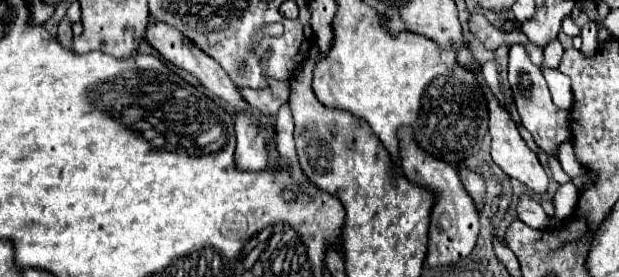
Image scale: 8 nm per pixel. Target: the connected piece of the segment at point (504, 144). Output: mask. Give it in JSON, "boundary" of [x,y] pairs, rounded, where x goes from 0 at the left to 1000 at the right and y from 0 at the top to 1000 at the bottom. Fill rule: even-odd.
{"boundary":[[[745,177],[745,184],[742,184],[742,220],[745,220],[748,235],[761,235],[761,242],[764,242],[764,256],[767,256],[774,300],[780,307],[780,329],[784,329],[784,343],[787,343],[787,365],[790,365],[790,480],[793,480],[793,495],[796,495],[796,509],[793,509],[793,574],[796,574],[822,639],[829,639],[829,646],[848,661],[861,697],[880,704],[880,697],[884,697],[884,668],[887,668],[887,639],[884,639],[880,610],[874,603],[868,560],[864,560],[864,552],[851,531],[851,516],[842,502],[842,487],[838,487],[838,473],[835,473],[832,444],[826,437],[826,422],[822,422],[822,408],[819,408],[819,394],[806,386],[803,357],[793,343],[787,300],[780,292],[780,271],[777,271],[777,256],[774,256],[774,235],[771,235],[767,206],[761,199],[758,177],[754,177],[754,184]]]}

